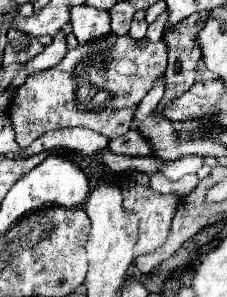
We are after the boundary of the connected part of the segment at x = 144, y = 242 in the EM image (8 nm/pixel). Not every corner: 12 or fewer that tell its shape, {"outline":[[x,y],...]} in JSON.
{"outline":[[141,184],[123,208],[139,216],[135,260],[167,240],[179,198]]}

